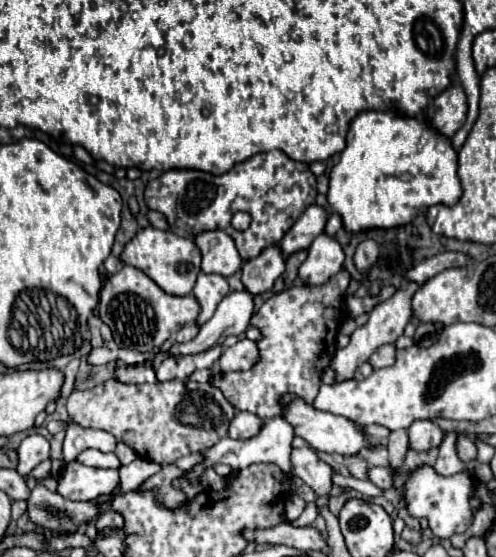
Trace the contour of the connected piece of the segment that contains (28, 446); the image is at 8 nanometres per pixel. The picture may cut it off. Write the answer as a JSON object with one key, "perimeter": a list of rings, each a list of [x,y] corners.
{"perimeter":[[[29,434],[17,448],[17,472],[27,476],[39,462],[49,458],[49,442],[41,434]]]}

